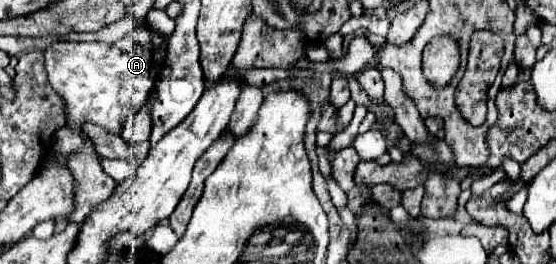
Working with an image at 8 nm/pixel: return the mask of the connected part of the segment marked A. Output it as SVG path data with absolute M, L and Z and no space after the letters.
M146 23L134 27L126 37L114 43L102 41L58 41L50 45L46 55L48 83L62 95L66 105L66 127L82 133L88 141L90 135L84 131L86 123L102 127L106 133L118 135L128 115L134 115L142 107L148 95L154 91L158 71L168 51L168 35L148 27Z

